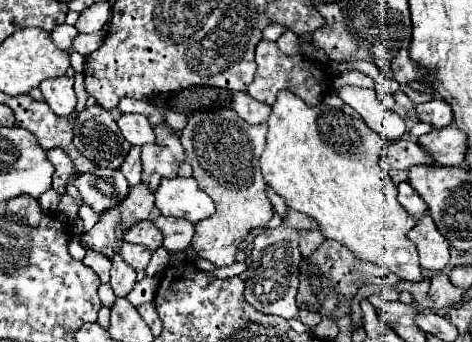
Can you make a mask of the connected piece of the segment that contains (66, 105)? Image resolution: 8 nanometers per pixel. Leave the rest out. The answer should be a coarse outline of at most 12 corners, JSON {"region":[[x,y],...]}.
{"region":[[74,78],[40,84],[48,106],[68,116],[76,106]]}

